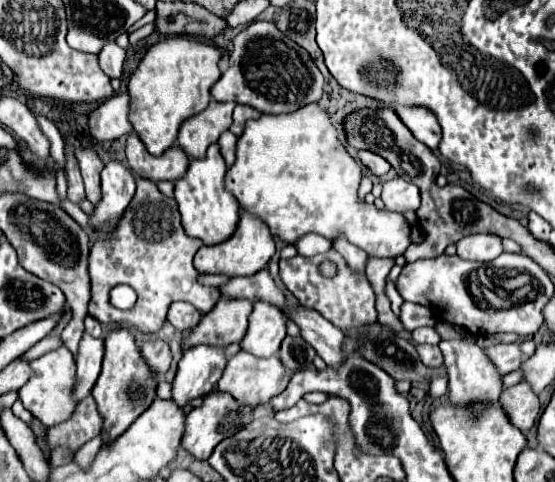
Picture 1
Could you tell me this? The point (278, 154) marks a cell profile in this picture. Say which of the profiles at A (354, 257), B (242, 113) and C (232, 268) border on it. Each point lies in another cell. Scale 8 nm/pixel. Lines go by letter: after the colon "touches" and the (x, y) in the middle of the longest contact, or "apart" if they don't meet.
A: touches (351, 243)
B: touches (245, 124)
C: touches (259, 219)

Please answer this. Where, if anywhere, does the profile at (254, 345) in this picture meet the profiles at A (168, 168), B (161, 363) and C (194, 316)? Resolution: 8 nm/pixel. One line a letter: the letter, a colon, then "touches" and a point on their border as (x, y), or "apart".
A: apart
B: apart
C: apart

